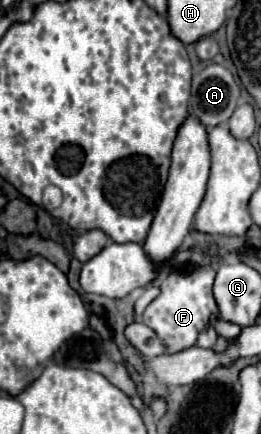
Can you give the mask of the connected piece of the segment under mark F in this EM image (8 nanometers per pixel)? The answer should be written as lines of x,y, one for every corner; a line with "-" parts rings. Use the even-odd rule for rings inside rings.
205,264
205,268
197,268
197,272
189,272
189,276
181,276
181,272
169,272
159,280
159,296
145,308
143,322
155,330
159,340
165,344
167,352
181,352
185,348
195,346
201,330
209,328
219,318
219,308
213,296
213,280
217,276
215,266

